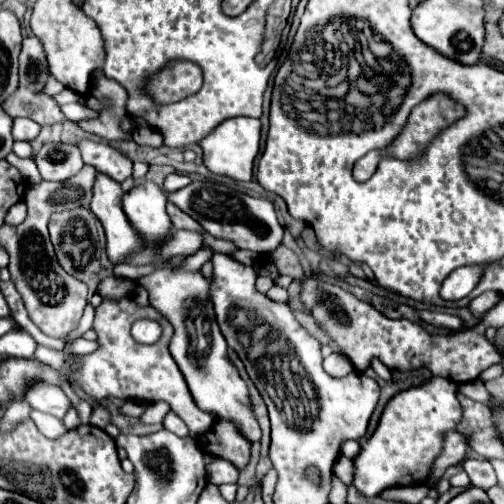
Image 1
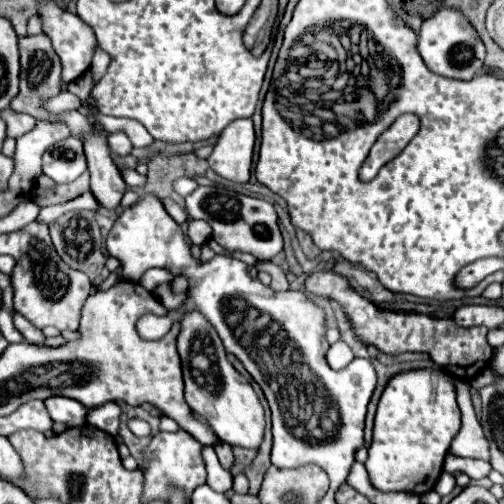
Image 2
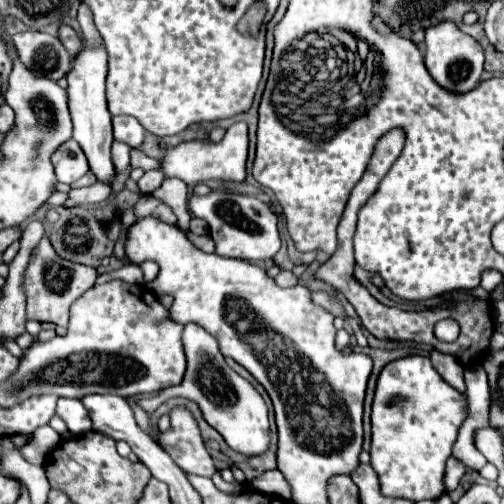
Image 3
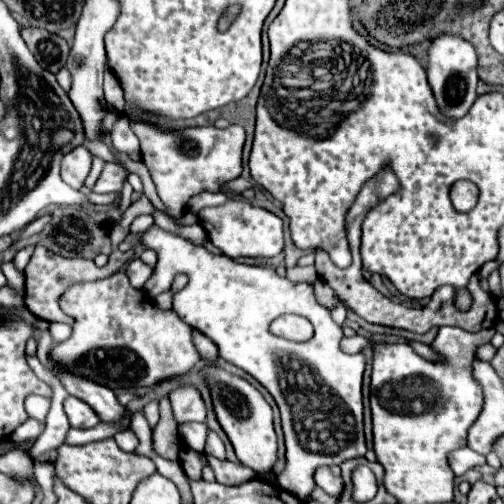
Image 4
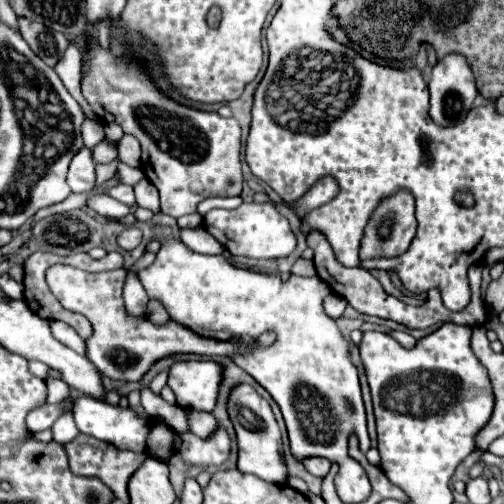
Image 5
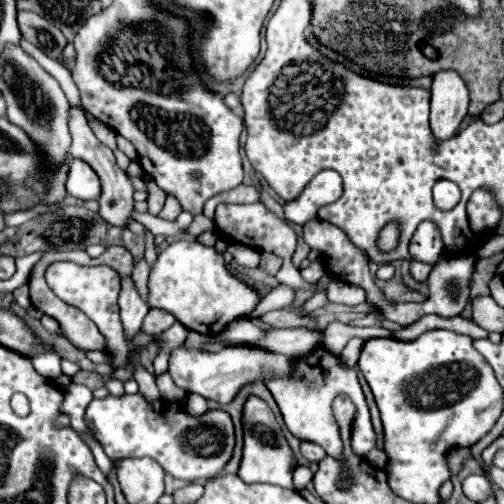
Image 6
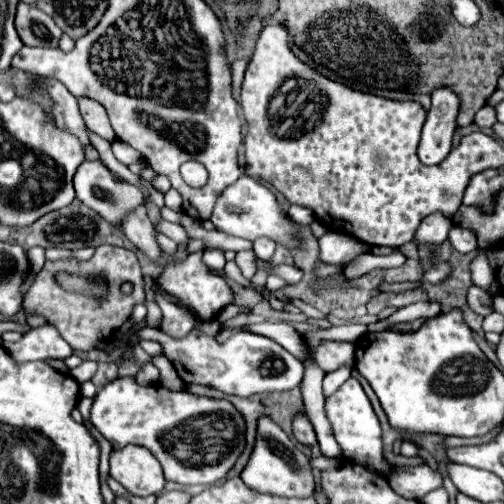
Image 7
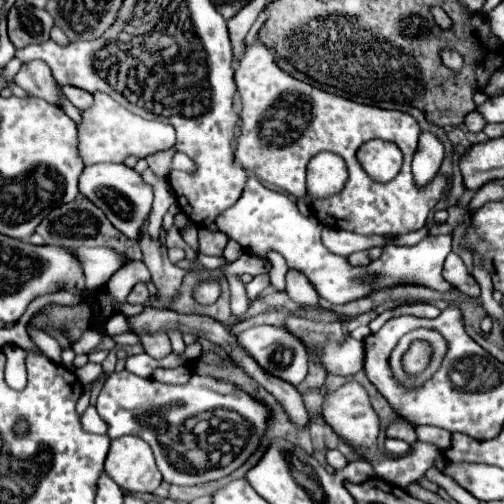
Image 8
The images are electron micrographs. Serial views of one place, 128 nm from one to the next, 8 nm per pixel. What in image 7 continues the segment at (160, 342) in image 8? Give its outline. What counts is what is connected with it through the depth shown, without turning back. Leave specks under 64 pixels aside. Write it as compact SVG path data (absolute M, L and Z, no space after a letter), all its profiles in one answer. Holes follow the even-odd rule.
M145 301L145 306L147 307L147 315L146 322L150 327L157 327L157 325L161 322L162 312L159 306L155 302ZM154 356L152 358L152 364L160 370L160 386L168 388L168 390L184 390L184 382L180 380L180 376L176 374L172 362L166 360L166 356Z

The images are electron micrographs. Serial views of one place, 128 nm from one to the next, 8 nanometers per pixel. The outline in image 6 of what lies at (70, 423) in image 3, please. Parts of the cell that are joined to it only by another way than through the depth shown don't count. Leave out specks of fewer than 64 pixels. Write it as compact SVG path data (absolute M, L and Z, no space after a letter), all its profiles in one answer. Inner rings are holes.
M124 394L122 398L116 396L106 396L102 400L92 400L86 408L84 420L88 424L88 428L92 430L94 438L102 444L104 452L108 454L110 460L124 460L124 458L144 458L150 456L154 458L168 474L172 474L174 478L182 478L188 482L204 482L210 480L214 476L218 476L222 472L222 468L228 464L228 460L232 458L232 450L234 450L234 426L232 420L226 412L222 410L210 410L200 418L194 418L190 414L186 414L184 410L178 410L174 404L170 402L160 402L166 404L166 408L154 410L142 394Z

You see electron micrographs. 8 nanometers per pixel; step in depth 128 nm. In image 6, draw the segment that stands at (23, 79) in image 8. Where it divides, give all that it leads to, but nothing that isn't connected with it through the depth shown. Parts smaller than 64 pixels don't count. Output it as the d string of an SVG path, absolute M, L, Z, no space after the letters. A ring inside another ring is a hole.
M72 108L72 110L70 110L70 132L72 132L70 156L72 156L72 158L82 158L84 162L88 162L88 164L94 168L94 172L98 174L98 178L100 178L100 184L102 184L100 216L102 216L106 222L124 228L124 226L126 226L126 220L130 218L130 214L132 214L132 210L134 210L134 208L132 208L132 204L134 204L134 200L132 200L132 194L134 194L132 182L128 180L128 176L124 174L124 170L118 168L112 150L98 142L98 138L96 138L94 132L92 132L92 128L88 126L84 114L82 114L78 108Z

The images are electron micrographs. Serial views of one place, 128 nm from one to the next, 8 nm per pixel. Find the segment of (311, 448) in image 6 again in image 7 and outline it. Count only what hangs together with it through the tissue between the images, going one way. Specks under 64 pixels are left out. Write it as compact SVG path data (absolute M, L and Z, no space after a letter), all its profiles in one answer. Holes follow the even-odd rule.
M296 414L292 426L294 426L294 438L296 438L300 444L304 444L304 446L308 446L308 448L312 448L312 446L318 444L316 434L314 434L314 428L312 428L312 424L308 422L308 418Z

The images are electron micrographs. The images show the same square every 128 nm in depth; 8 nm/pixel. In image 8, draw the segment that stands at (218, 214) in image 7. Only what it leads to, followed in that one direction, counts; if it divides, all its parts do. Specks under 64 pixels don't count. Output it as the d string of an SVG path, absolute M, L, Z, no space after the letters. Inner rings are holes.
M254 174L248 176L240 200L232 208L220 212L216 226L220 232L234 238L244 250L248 248L250 254L266 256L268 250L280 252L286 258L288 268L302 272L314 284L318 294L332 304L346 304L398 284L420 284L438 292L452 290L452 286L442 278L444 258L450 254L450 234L426 236L414 246L386 244L378 260L370 262L368 266L350 266L346 258L324 248L320 242L320 222L314 216L302 216L294 198L262 186Z

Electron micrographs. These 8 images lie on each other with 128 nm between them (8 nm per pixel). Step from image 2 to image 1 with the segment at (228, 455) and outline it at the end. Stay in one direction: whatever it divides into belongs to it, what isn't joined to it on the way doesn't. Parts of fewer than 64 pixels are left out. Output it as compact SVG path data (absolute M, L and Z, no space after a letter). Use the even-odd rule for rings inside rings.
M218 458L212 462L206 466L206 476L212 484L222 486L222 484L236 484L238 482L239 471L228 460Z

